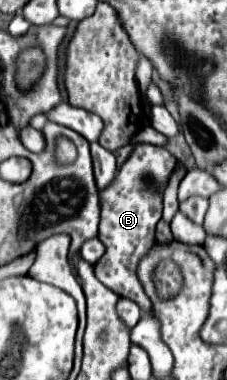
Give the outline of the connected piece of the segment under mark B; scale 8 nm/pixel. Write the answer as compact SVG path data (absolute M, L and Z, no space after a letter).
M133 143L131 155L119 167L113 181L99 191L99 241L107 247L107 251L95 263L95 277L117 295L135 301L143 311L149 311L149 297L145 295L137 277L137 265L155 242L156 225L163 211L163 197L157 193L157 189L169 177L175 163L177 159L163 147L151 143Z

